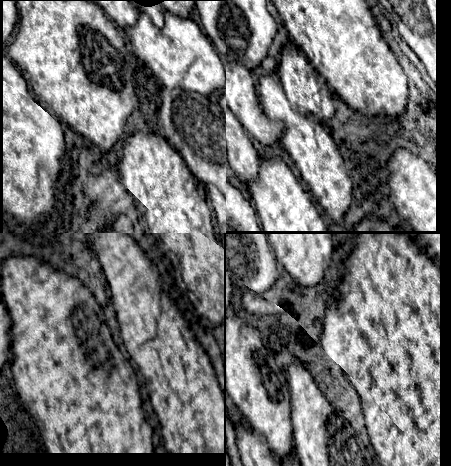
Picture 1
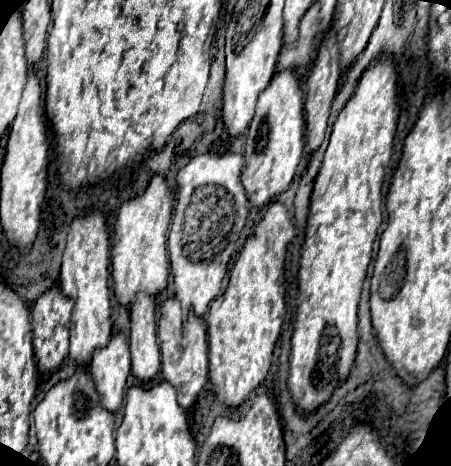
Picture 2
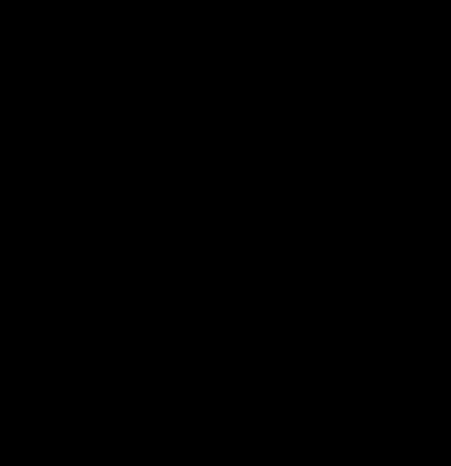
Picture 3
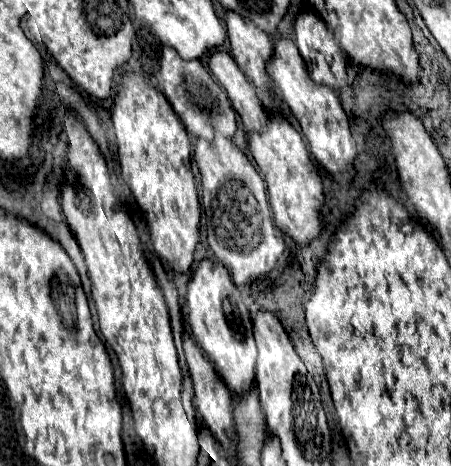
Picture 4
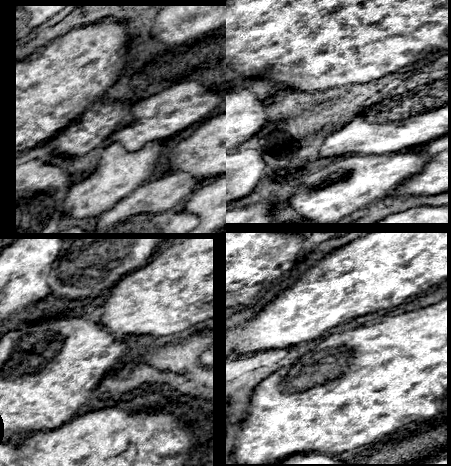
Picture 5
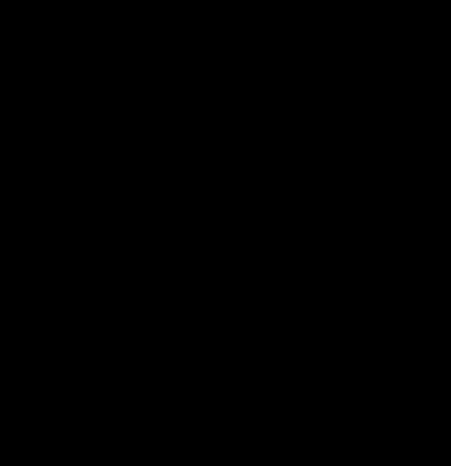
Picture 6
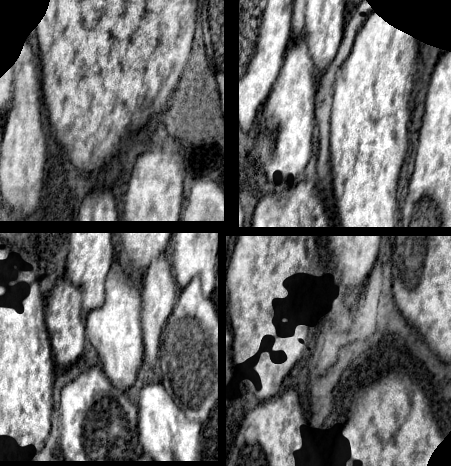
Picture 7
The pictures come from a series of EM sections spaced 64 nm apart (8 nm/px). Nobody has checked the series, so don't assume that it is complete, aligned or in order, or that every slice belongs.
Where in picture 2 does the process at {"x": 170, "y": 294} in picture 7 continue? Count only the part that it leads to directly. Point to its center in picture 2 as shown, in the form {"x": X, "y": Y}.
{"x": 145, "y": 360}

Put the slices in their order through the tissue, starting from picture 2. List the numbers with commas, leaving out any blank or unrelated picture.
2, 4, 1, 5, 7

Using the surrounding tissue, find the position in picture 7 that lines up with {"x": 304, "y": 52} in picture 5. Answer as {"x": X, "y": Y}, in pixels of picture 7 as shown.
{"x": 134, "y": 88}

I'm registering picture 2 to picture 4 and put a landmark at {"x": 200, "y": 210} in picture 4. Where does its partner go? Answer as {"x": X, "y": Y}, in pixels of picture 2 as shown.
{"x": 237, "y": 250}

